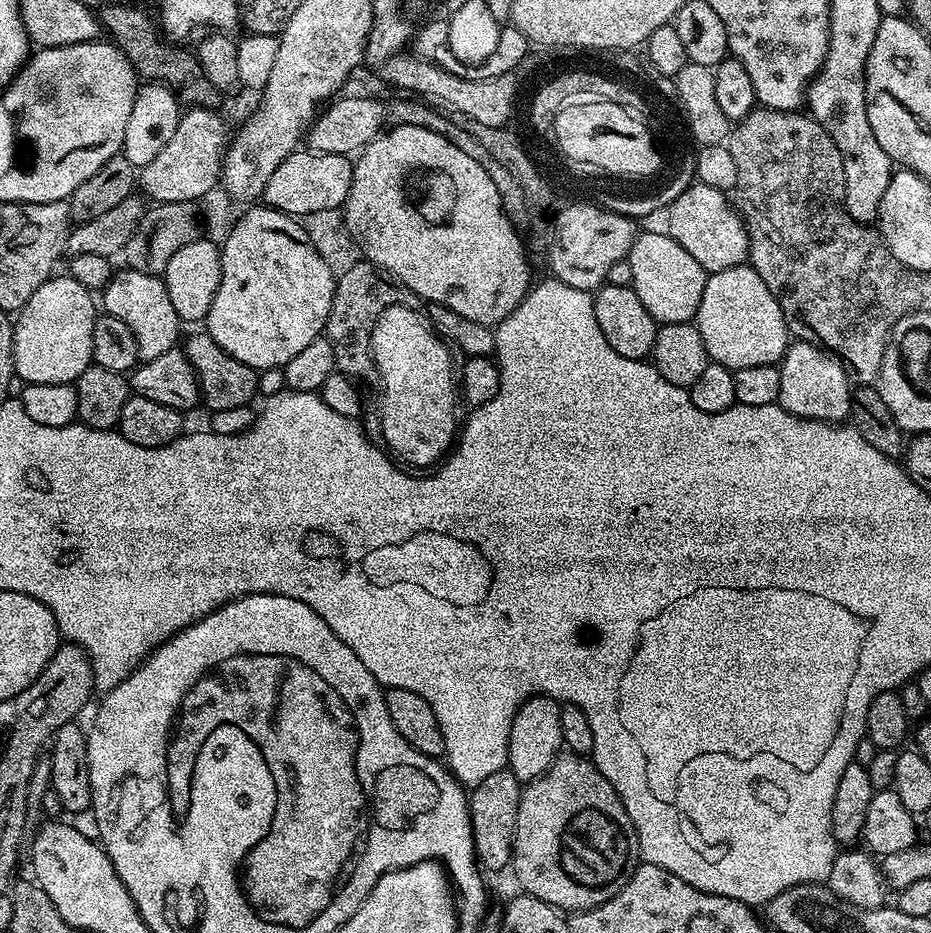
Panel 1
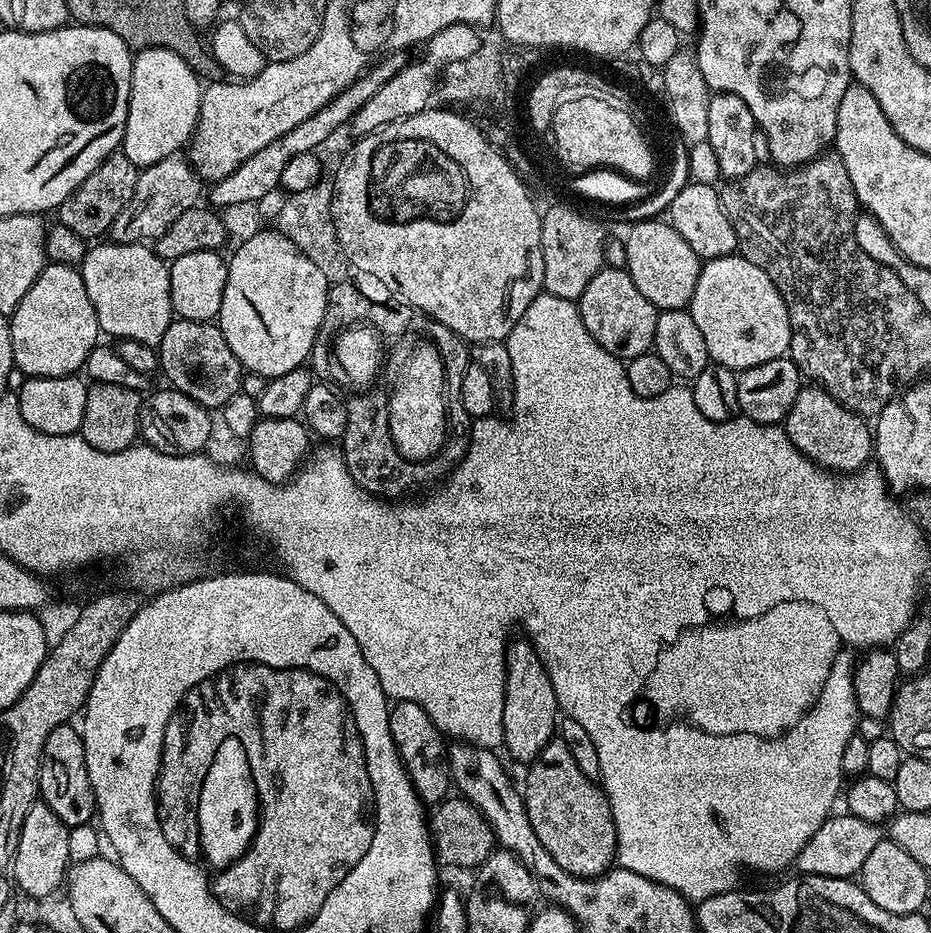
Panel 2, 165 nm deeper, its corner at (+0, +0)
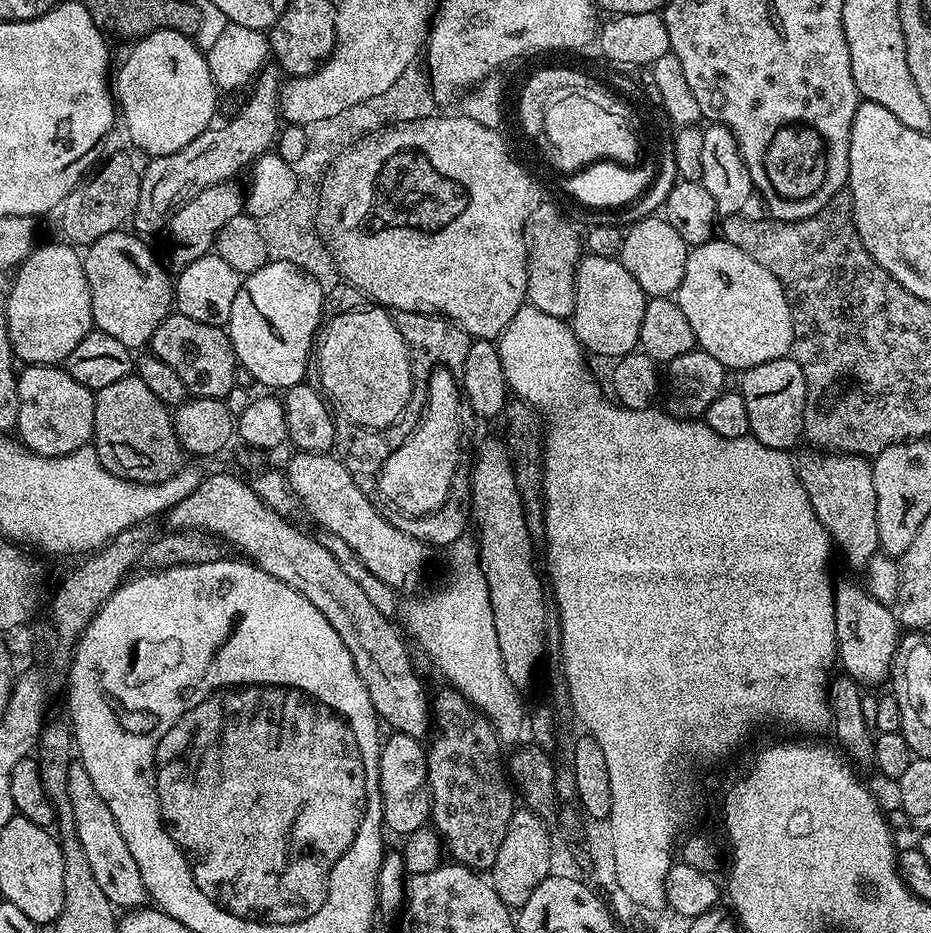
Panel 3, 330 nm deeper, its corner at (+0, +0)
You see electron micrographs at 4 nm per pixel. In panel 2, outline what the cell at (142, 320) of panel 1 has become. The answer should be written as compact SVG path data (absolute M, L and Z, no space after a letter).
M96 242L89 247L78 271L82 282L86 282L86 294L90 294L101 333L105 337L116 336L117 341L160 345L162 334L166 334L174 319L169 265L147 243L100 243L104 242Z

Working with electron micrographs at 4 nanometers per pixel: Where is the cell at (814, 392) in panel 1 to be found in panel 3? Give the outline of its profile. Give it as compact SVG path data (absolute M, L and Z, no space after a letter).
M811 451L798 460L800 484L808 496L808 505L828 532L835 551L844 555L845 562L852 568L867 569L868 563L880 552L872 460L866 456L850 456L847 452Z

